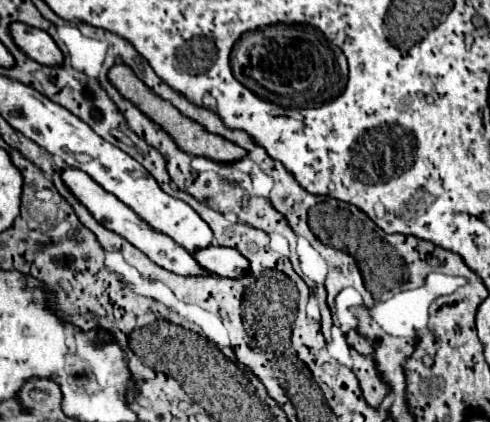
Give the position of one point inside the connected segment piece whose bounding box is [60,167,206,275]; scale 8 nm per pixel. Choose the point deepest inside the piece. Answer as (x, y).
(105, 208)

